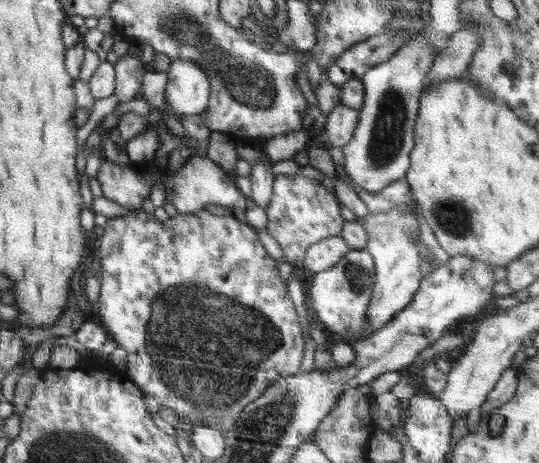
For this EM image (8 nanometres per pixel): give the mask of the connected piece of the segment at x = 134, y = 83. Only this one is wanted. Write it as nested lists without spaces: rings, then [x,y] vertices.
[[[128,54],[120,57],[114,65],[115,70],[115,90],[114,94],[119,99],[119,103],[130,101],[134,98],[142,85],[145,70],[140,58]]]

